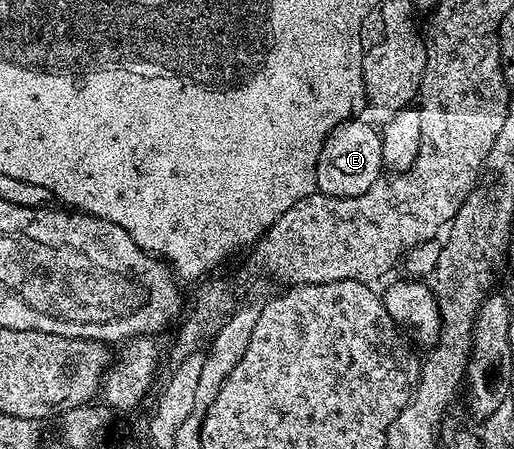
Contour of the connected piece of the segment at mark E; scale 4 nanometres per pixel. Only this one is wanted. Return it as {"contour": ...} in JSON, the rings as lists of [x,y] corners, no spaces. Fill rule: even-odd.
{"contour":[[[350,119],[337,125],[327,135],[319,151],[317,187],[329,197],[354,197],[363,195],[377,177],[382,176],[381,135],[362,119]]]}

